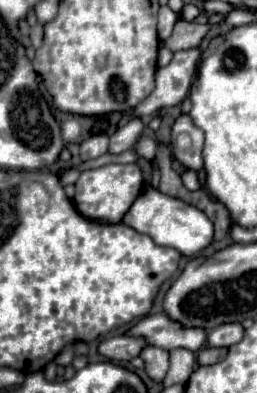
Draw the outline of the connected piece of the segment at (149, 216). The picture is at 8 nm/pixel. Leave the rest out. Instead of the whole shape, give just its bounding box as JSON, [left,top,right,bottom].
[122,188,214,256]

